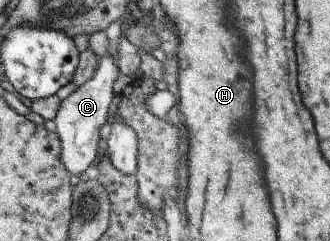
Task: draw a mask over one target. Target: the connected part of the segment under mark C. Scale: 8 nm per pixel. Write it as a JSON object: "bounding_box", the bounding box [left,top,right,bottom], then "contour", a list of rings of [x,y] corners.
{"bounding_box":[55,54,119,175],"contour":[[[110,54],[98,58],[98,65],[94,74],[83,85],[76,87],[65,99],[59,102],[55,117],[56,136],[60,141],[59,157],[63,167],[70,175],[79,175],[81,172],[89,172],[89,164],[97,152],[97,141],[99,141],[99,127],[111,119],[115,95],[112,85],[119,70],[117,69],[117,56],[113,58]]]}

